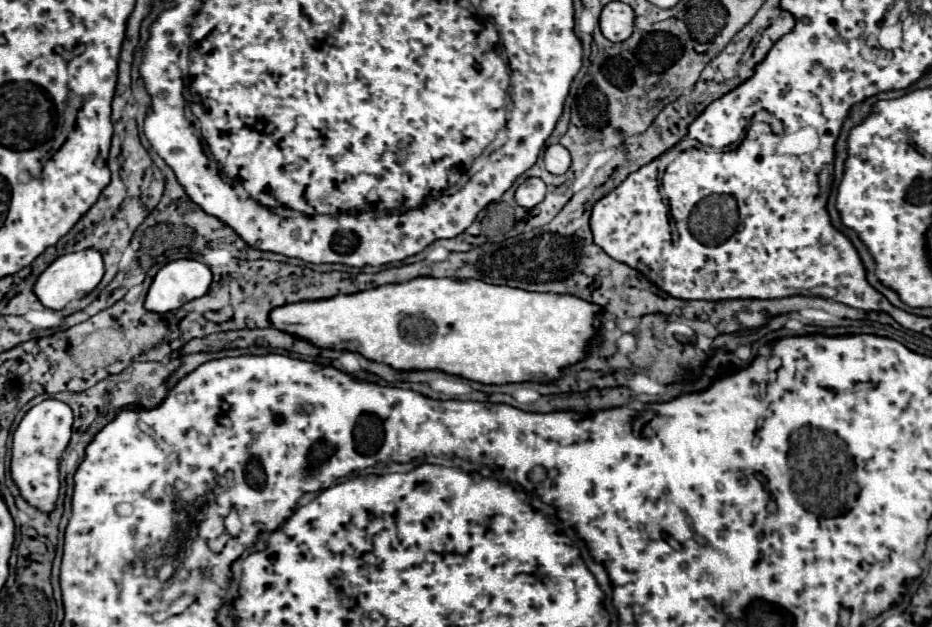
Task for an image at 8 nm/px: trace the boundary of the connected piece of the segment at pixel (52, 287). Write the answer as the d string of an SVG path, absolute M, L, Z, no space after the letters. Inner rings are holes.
M94 248L88 250L80 250L80 252L70 252L60 256L58 260L54 260L38 278L34 292L38 296L38 300L52 310L62 310L68 302L84 298L88 292L92 292L98 282L104 276L104 262L102 262L102 254Z

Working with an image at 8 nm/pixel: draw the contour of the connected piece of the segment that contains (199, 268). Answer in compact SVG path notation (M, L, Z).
M176 260L162 266L146 296L146 310L166 314L208 292L212 272L198 260Z

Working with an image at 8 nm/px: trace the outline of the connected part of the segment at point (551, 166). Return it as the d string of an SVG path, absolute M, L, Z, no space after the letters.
M552 144L544 152L544 162L550 174L564 174L570 168L570 152L562 144Z

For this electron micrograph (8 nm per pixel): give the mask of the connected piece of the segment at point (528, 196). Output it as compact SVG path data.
M528 178L524 184L518 186L518 190L516 190L516 202L522 208L534 208L546 196L544 190L546 188L544 188L544 182L540 178Z

